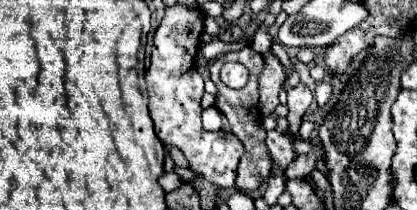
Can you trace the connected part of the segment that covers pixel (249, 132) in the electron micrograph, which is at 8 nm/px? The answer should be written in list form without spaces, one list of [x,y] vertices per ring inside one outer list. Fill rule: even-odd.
[[[245,46],[237,52],[229,52],[229,54],[223,54],[219,58],[215,58],[211,64],[209,64],[209,70],[211,70],[211,80],[215,82],[217,86],[217,100],[215,104],[219,106],[219,110],[227,116],[229,124],[231,124],[231,132],[243,142],[245,146],[245,154],[241,156],[241,162],[239,162],[239,170],[237,170],[237,190],[239,192],[253,192],[257,190],[265,178],[269,176],[271,172],[271,166],[273,166],[273,156],[269,154],[269,148],[265,144],[265,128],[261,126],[261,112],[257,112],[257,100],[259,100],[259,88],[257,88],[257,80],[259,80],[259,72],[263,68],[263,56],[259,52],[255,52],[251,46]],[[225,62],[241,62],[247,70],[249,70],[249,80],[243,88],[239,90],[233,90],[229,86],[225,86],[219,78],[219,70]]]

